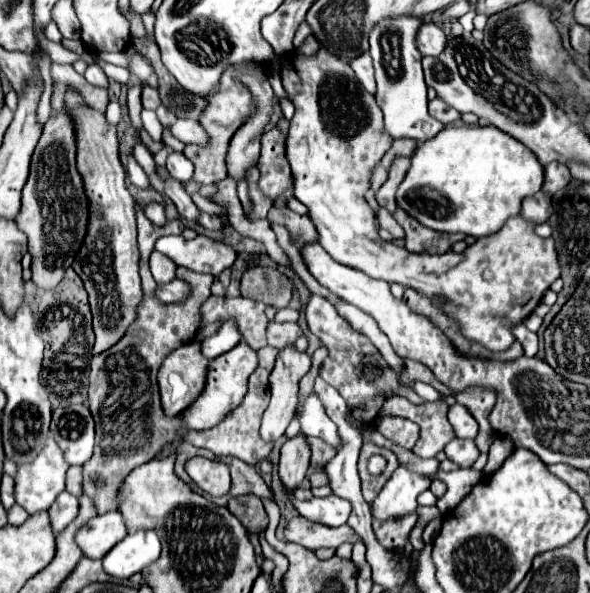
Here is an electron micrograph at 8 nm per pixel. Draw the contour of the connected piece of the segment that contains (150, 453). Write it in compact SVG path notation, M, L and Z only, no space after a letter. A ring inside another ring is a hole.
M136 203L136 221L138 221L138 249L140 249L140 277L144 299L136 309L136 319L126 331L126 335L112 345L110 349L98 353L90 361L90 389L88 389L88 403L90 413L96 423L96 445L92 459L84 465L84 493L92 499L98 513L118 511L116 497L118 489L122 487L126 475L146 463L152 461L164 445L176 441L176 435L182 429L182 415L168 417L160 405L160 393L156 383L156 373L160 361L176 347L192 341L202 321L200 307L210 297L210 285L214 281L212 275L196 273L190 269L178 266L176 277L190 283L192 293L184 303L166 305L156 299L156 283L148 267L148 255L154 249L156 237L162 235L182 235L186 229L184 223L171 221L160 226L154 225L146 219L140 205Z

